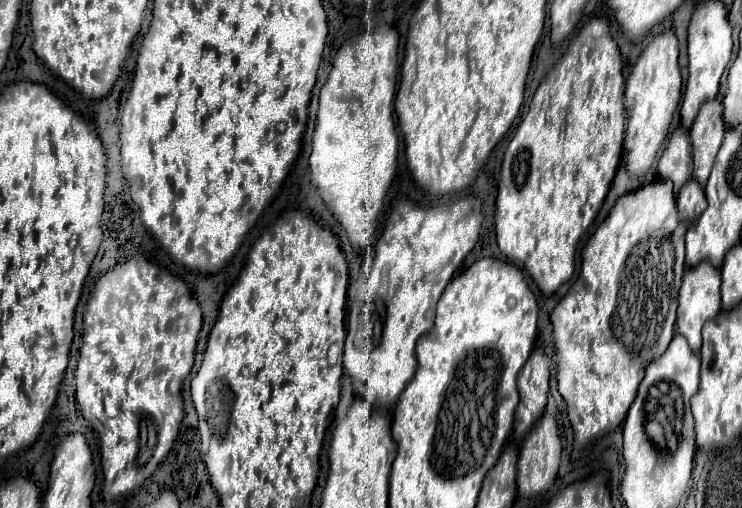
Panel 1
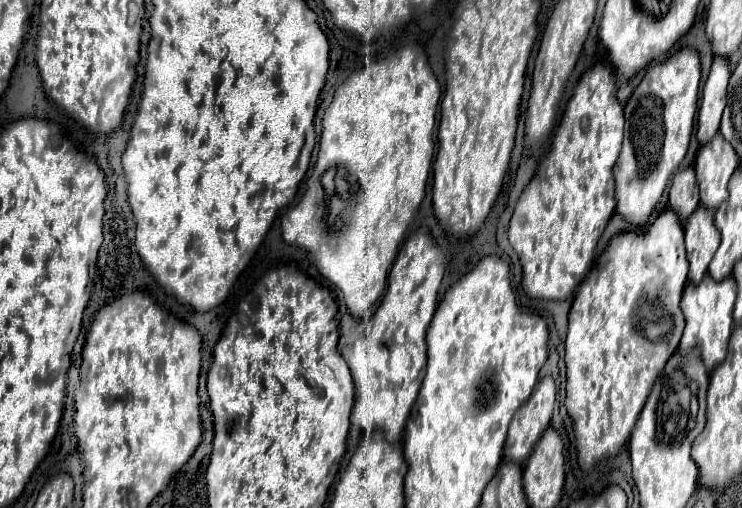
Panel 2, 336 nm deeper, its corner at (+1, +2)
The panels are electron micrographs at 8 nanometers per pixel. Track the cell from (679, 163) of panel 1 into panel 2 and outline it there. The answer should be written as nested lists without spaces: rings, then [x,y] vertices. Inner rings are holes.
[[[692,167],[682,169],[678,171],[678,175],[674,175],[668,199],[672,211],[676,211],[680,221],[686,221],[692,215],[692,211],[696,211],[696,207],[700,205],[700,195],[696,185],[696,173]]]

